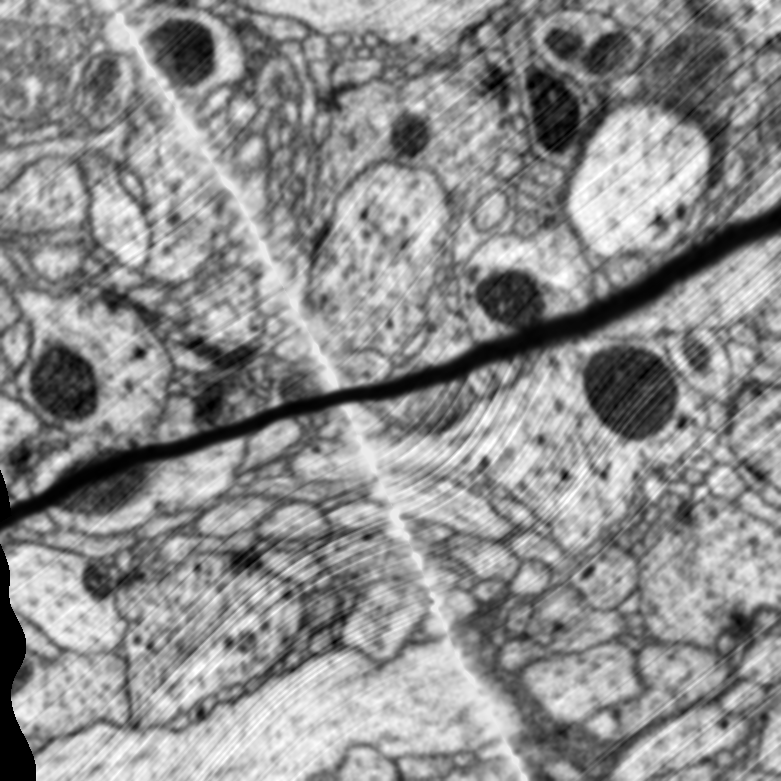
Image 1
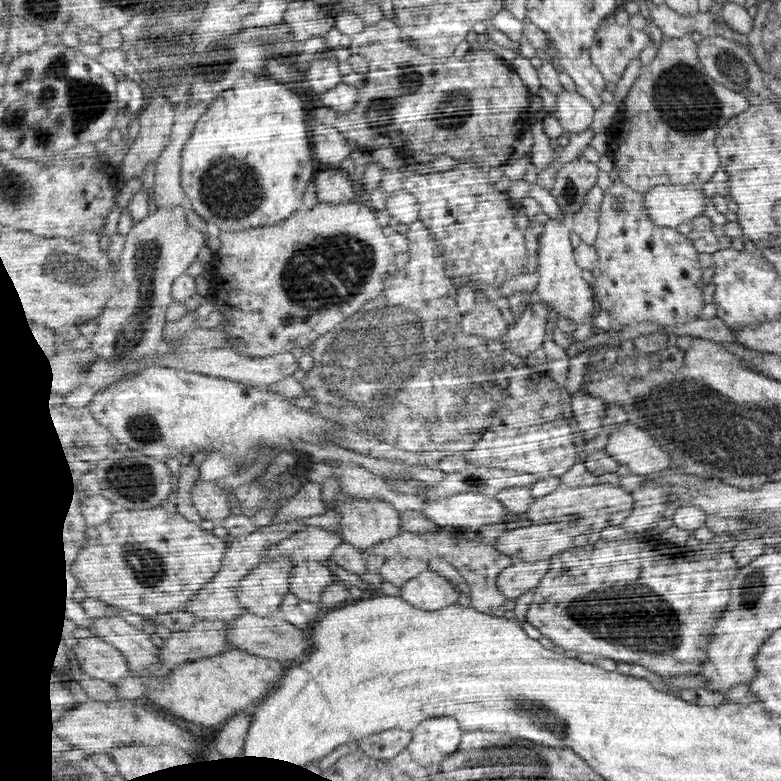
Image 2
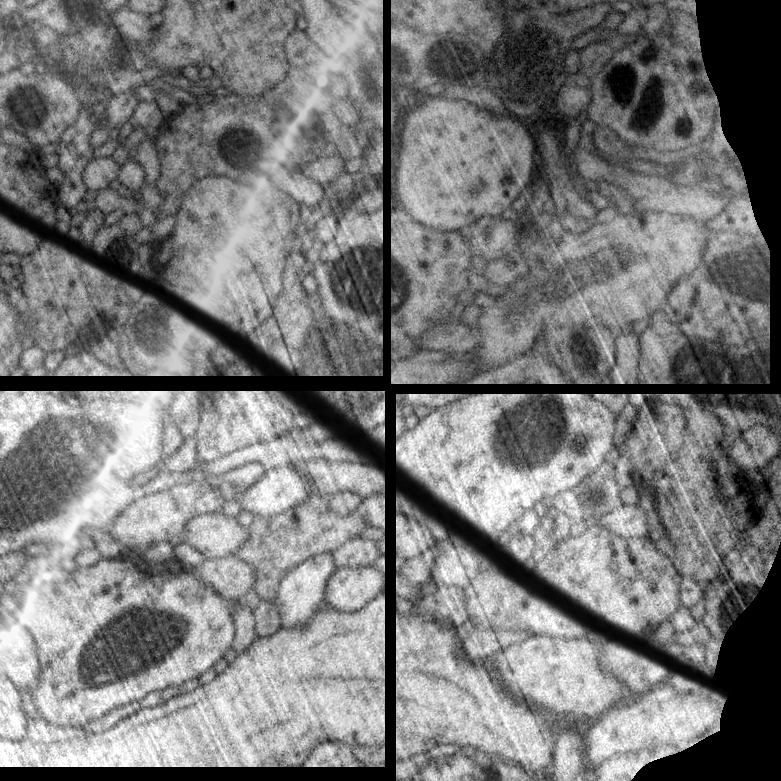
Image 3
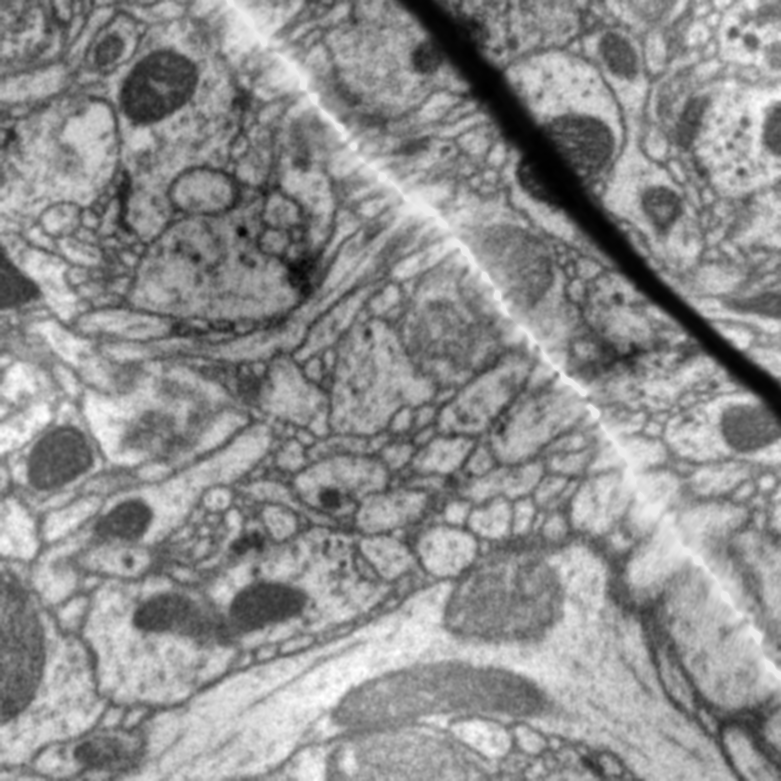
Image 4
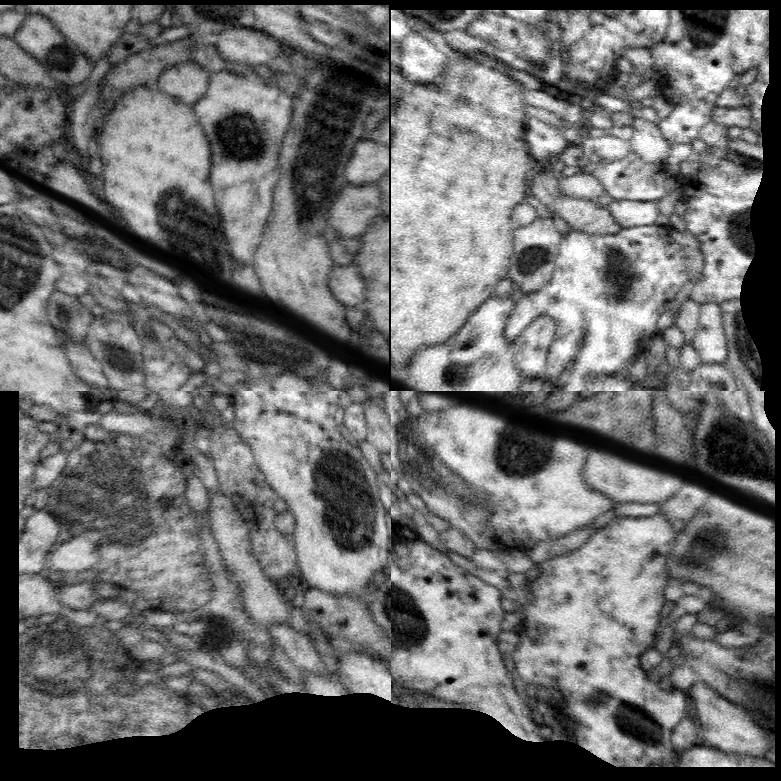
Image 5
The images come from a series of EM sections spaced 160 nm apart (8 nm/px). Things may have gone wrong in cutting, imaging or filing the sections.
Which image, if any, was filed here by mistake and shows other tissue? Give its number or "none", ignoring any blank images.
5

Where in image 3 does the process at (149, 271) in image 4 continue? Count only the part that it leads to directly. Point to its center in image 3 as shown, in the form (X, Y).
(70, 284)

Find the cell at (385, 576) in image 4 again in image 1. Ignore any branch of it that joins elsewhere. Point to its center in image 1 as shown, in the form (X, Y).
(300, 567)

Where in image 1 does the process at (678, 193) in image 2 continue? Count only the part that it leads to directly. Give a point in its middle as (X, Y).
(118, 224)

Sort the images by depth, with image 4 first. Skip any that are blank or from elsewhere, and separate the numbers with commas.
4, 2, 3, 1

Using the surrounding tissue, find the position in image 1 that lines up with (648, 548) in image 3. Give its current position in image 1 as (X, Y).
(770, 518)

